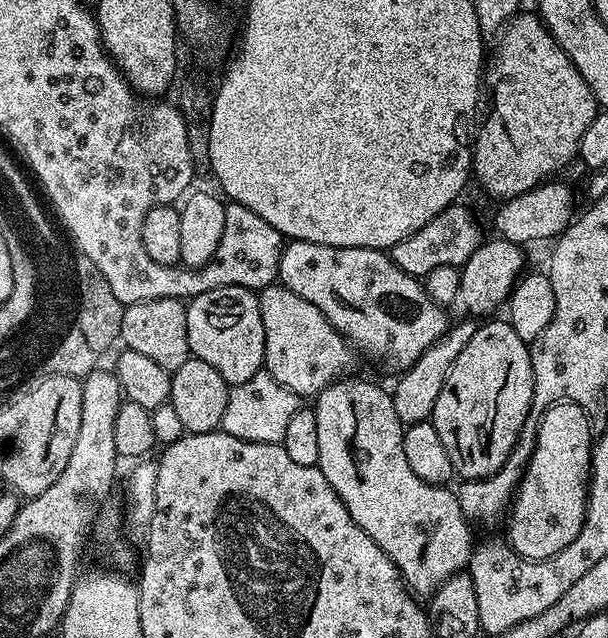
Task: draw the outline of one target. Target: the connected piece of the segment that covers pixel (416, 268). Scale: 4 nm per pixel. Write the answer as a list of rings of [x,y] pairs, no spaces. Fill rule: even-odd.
[[[462,205],[449,206],[444,212],[440,212],[440,216],[428,220],[428,224],[420,228],[420,232],[412,232],[412,236],[390,247],[388,253],[396,268],[415,276],[430,274],[433,270],[444,269],[445,266],[461,268],[468,260],[468,256],[472,256],[472,252],[476,252],[478,245],[484,241],[484,234],[478,227],[473,212]]]

